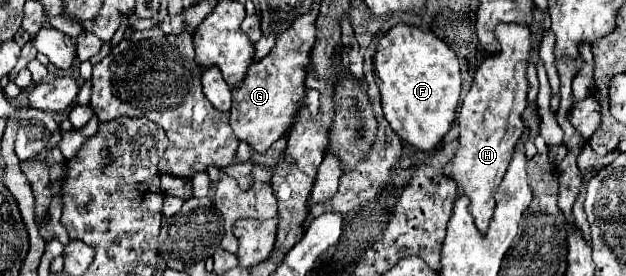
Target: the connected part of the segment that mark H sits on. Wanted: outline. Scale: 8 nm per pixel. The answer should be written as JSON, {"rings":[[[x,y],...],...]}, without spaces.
{"rings":[[[499,23],[495,29],[495,37],[501,43],[501,51],[495,57],[485,59],[479,69],[475,71],[473,84],[469,93],[463,99],[463,107],[457,113],[457,123],[459,123],[459,149],[455,153],[455,157],[445,165],[443,175],[453,179],[457,183],[457,195],[467,195],[469,197],[469,213],[473,213],[475,225],[477,229],[485,235],[489,221],[493,217],[495,211],[495,191],[499,187],[499,183],[503,181],[503,175],[509,167],[511,155],[513,155],[513,147],[515,141],[521,137],[523,133],[523,113],[527,109],[527,89],[529,89],[529,81],[527,81],[527,63],[529,63],[529,55],[533,49],[533,31],[529,25],[519,25],[519,23]]]}

